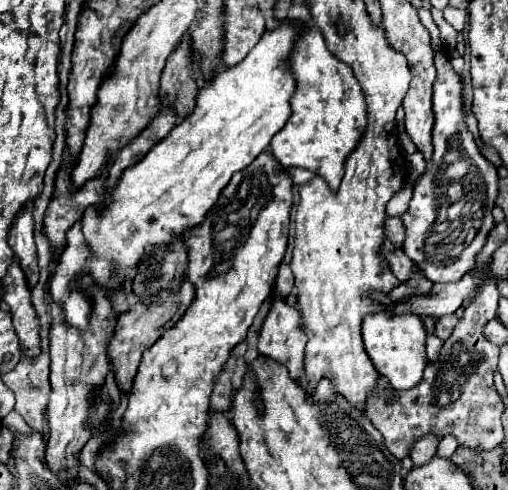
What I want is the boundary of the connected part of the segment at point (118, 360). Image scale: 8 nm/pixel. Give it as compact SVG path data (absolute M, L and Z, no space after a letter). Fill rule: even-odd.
M184 280L180 290L178 292L162 292L160 294L160 304L152 304L152 306L144 306L142 302L136 304L134 308L130 308L128 312L124 312L122 316L118 316L118 326L114 328L114 338L110 338L110 346L106 348L110 360L112 360L112 366L114 366L114 378L116 378L116 384L120 388L122 394L128 394L130 392L130 386L132 386L132 380L134 380L134 374L136 374L136 368L142 360L142 354L144 350L148 350L168 328L174 326L174 322L178 322L184 312L188 310L188 306L192 304L194 300L194 286Z

